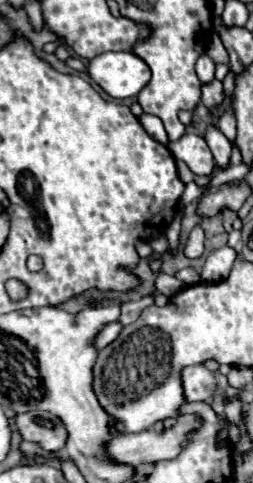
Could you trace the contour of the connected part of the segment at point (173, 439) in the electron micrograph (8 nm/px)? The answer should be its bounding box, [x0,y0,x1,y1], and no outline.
[108,413,202,465]

